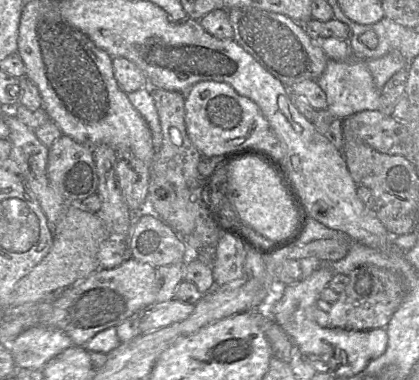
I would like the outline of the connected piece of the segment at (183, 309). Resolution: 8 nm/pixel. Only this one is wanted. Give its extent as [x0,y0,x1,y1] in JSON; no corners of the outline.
[140,298,194,333]

